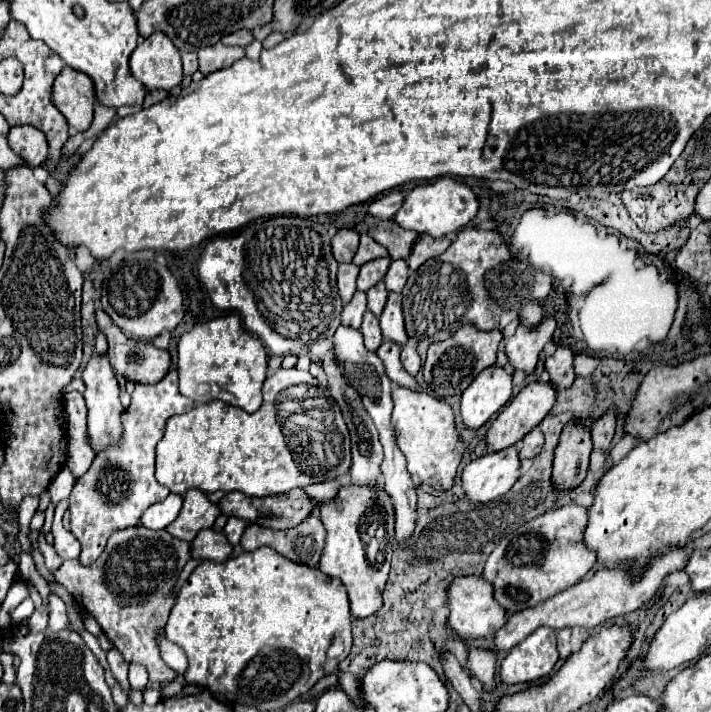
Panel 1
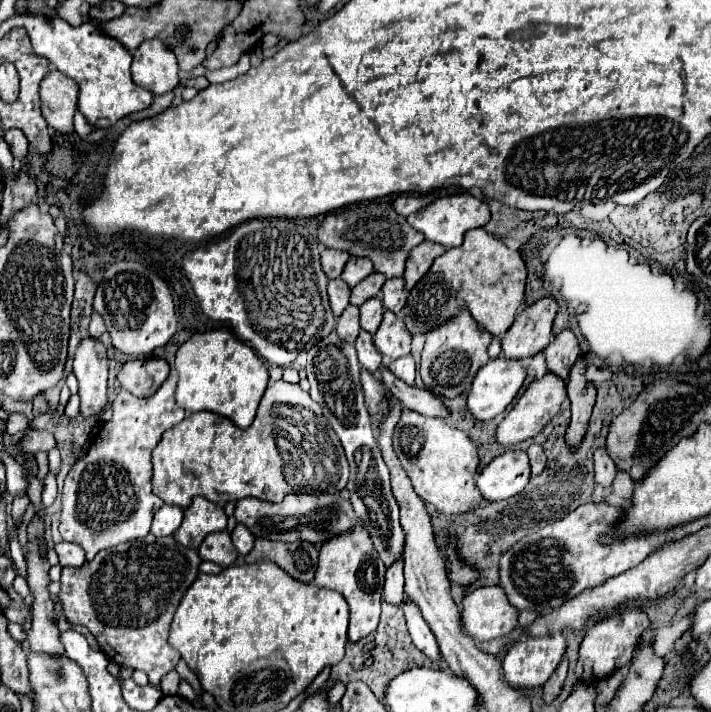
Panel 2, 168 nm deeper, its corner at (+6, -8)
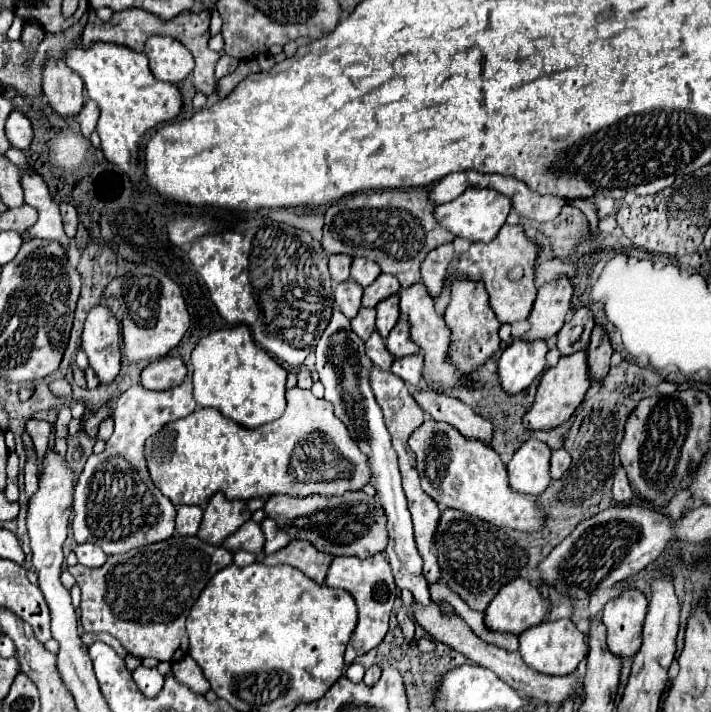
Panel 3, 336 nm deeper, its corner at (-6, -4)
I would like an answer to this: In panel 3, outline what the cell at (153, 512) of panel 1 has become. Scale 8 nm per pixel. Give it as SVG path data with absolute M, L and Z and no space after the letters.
M178 506L176 532L182 536L194 536L202 520L202 508L198 506Z

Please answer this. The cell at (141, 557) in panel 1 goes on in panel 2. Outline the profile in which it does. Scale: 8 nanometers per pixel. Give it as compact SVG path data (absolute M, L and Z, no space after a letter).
M148 534L146 538L100 550L96 558L86 562L84 566L62 570L60 600L66 620L70 624L86 626L96 636L102 652L112 662L116 662L118 666L132 666L134 670L144 670L150 678L150 684L158 686L162 676L174 670L180 660L180 654L168 644L168 628L184 592L200 574L200 564L202 558L198 550L180 548L172 536L156 538Z

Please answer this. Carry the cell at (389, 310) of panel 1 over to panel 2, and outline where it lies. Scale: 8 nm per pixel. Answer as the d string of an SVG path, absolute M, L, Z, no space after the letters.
M386 310L384 320L374 334L374 344L382 356L388 360L400 358L410 354L410 332L406 330L402 318L398 318L394 312Z

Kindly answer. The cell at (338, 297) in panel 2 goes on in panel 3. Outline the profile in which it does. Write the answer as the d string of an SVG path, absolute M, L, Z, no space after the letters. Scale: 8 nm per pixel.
M346 280L340 282L334 290L334 298L336 298L336 306L340 308L340 312L346 318L354 318L358 308L360 308L360 300L362 300L362 286L358 286L354 280Z

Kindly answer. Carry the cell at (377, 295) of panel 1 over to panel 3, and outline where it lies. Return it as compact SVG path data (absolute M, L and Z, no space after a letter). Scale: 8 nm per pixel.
M398 294L388 296L386 300L376 304L376 330L386 338L388 332L394 328L394 324L398 322L400 316L400 308L398 308Z

